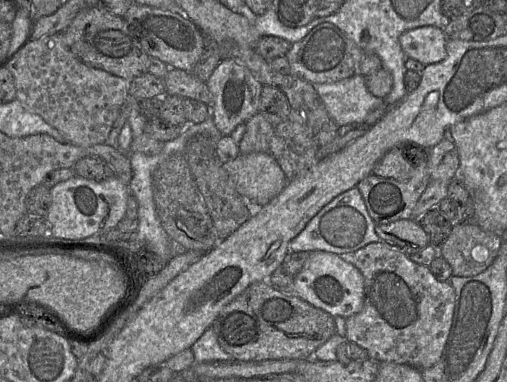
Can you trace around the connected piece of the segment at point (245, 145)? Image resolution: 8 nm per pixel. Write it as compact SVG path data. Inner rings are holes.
M257 113L245 123L245 133L240 141L240 154L254 152L269 153L274 126L261 113Z

